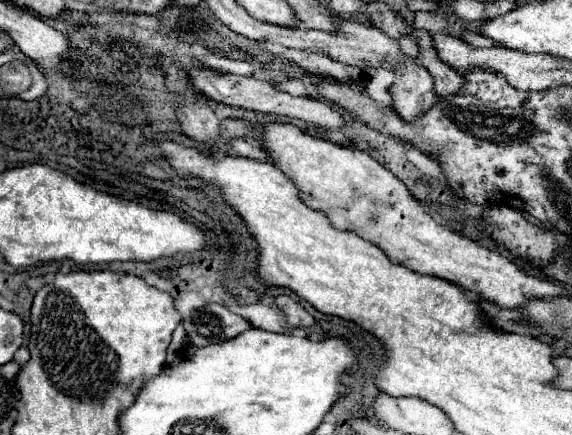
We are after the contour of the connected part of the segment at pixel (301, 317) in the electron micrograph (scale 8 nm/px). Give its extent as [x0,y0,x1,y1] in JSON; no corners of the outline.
[276,296,314,328]

